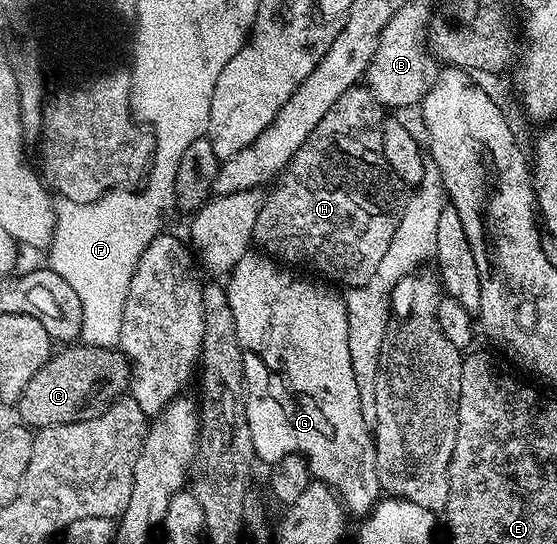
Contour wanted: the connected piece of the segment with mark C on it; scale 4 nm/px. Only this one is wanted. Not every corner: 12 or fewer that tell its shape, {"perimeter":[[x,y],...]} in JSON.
{"perimeter":[[119,349],[55,351],[18,400],[31,429],[93,420],[129,391]]}

